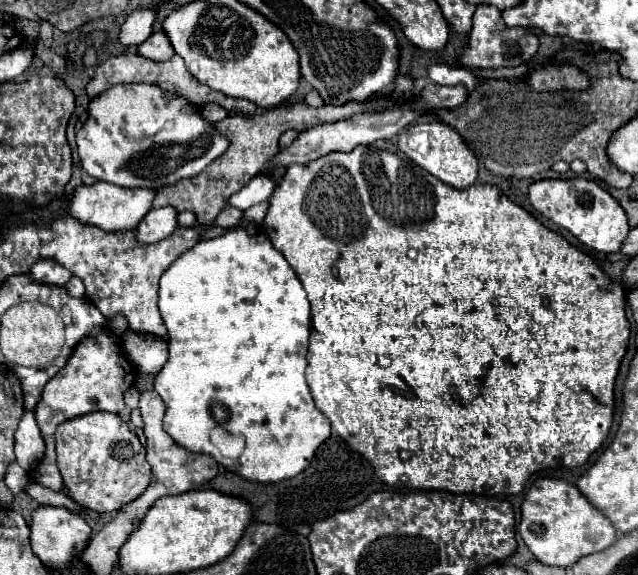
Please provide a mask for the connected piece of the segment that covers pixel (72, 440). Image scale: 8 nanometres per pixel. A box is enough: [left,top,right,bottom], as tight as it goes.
[56,411,152,513]

